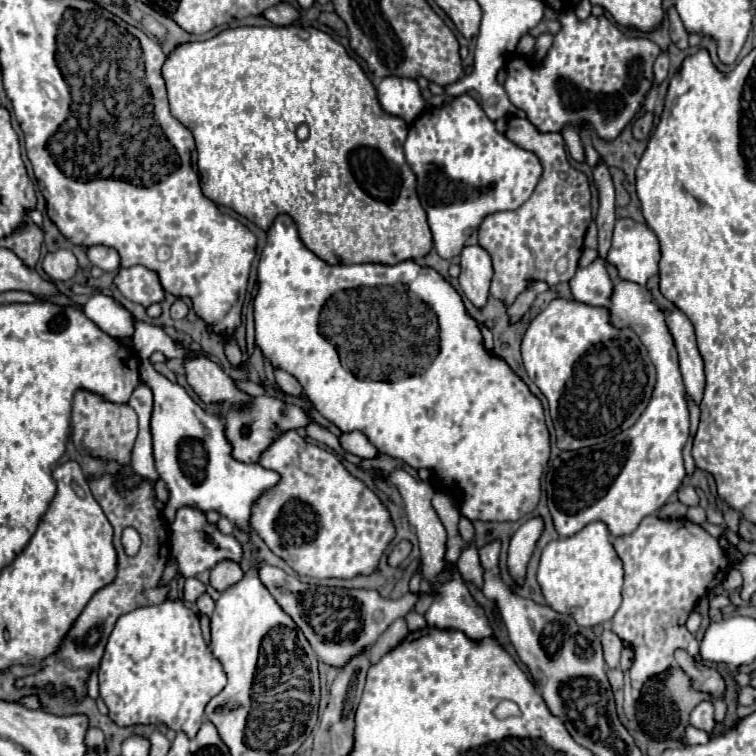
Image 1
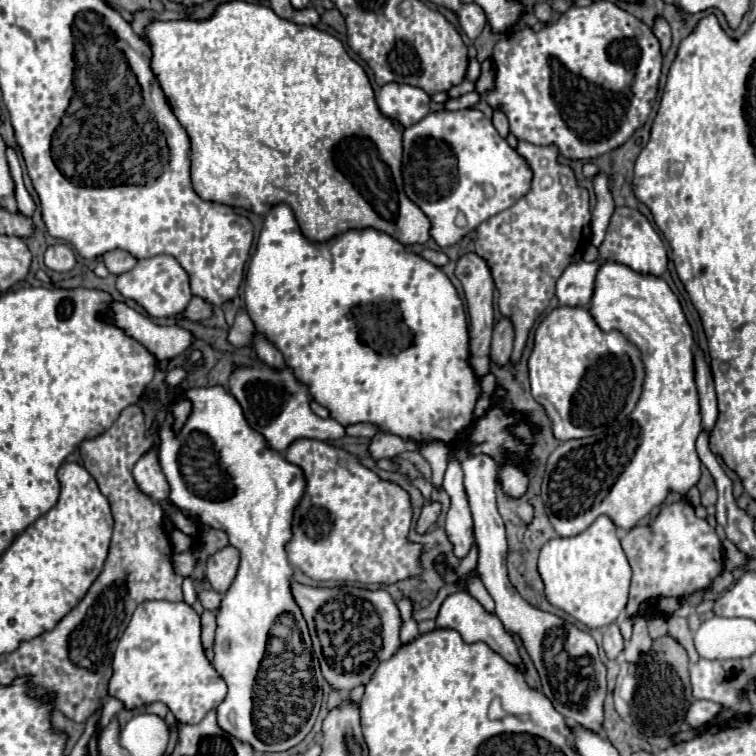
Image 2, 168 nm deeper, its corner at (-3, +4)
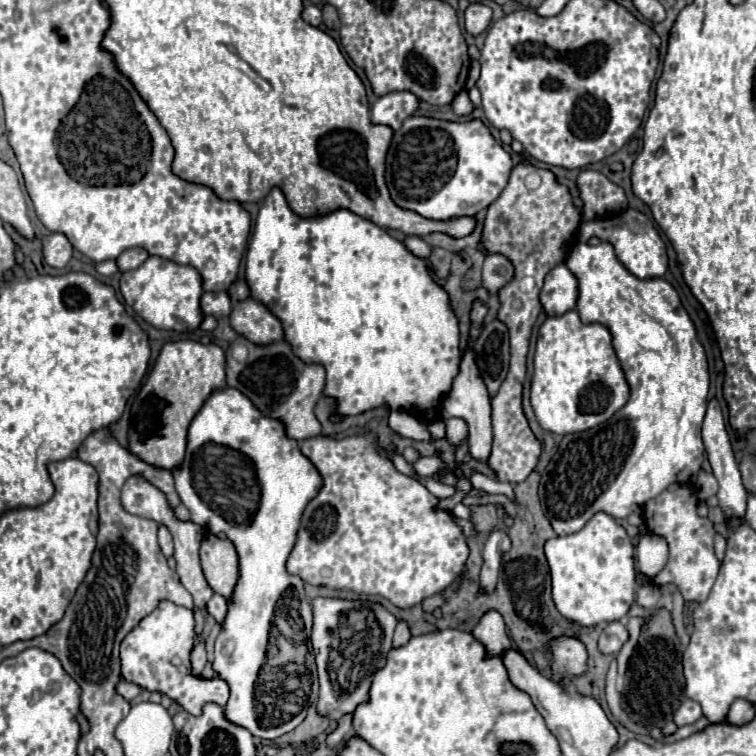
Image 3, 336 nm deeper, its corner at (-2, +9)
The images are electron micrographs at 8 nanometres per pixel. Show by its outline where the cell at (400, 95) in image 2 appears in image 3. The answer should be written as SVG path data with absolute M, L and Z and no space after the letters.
M391 91L379 97L371 107L371 121L393 127L395 131L419 107L419 97L411 91Z

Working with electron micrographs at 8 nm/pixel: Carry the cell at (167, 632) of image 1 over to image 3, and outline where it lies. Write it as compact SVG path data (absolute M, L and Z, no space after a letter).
M159 601L155 611L139 621L121 643L121 677L139 685L145 691L157 691L171 697L187 713L201 715L205 703L213 701L225 707L229 699L229 687L221 677L205 679L191 671L191 651L195 643L193 611L179 607L171 601Z

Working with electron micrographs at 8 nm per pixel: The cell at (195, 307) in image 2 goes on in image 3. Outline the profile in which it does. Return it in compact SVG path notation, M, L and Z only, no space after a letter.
M219 291L219 293L203 293L201 295L201 311L205 315L213 315L213 317L225 317L231 313L231 299L227 291Z

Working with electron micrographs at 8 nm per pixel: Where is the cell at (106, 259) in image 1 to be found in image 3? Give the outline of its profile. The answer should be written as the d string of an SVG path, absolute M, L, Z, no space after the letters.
M125 249L117 257L117 267L119 267L119 271L129 271L129 269L139 267L147 257L149 257L149 253L143 249Z

